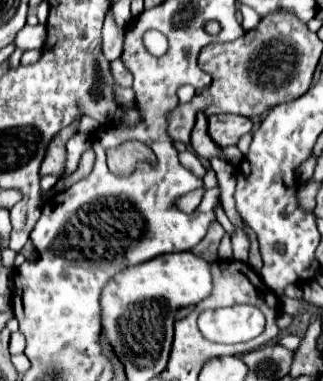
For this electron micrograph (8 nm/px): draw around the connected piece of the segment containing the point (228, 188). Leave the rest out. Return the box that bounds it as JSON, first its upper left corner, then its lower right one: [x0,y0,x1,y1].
[210,159,244,230]

